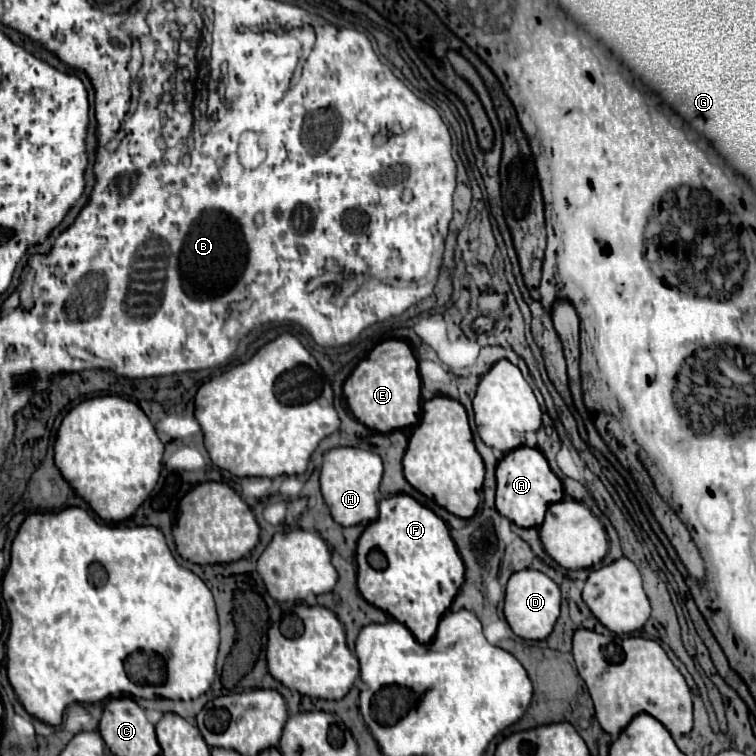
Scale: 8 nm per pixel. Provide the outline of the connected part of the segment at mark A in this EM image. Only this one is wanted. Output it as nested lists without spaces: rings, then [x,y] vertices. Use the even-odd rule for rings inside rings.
[[[516,447],[496,465],[496,509],[518,527],[540,527],[548,505],[562,499],[562,483],[552,473],[546,457],[532,447]]]

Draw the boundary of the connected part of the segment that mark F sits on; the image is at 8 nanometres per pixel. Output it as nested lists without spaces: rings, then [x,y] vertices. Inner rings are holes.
[[[404,493],[392,495],[382,499],[378,507],[378,519],[368,523],[356,547],[358,589],[368,603],[386,611],[396,621],[404,623],[420,643],[430,643],[430,639],[434,639],[436,623],[450,607],[458,589],[464,583],[464,563],[450,539],[446,523],[434,511],[420,505],[414,497]]]

